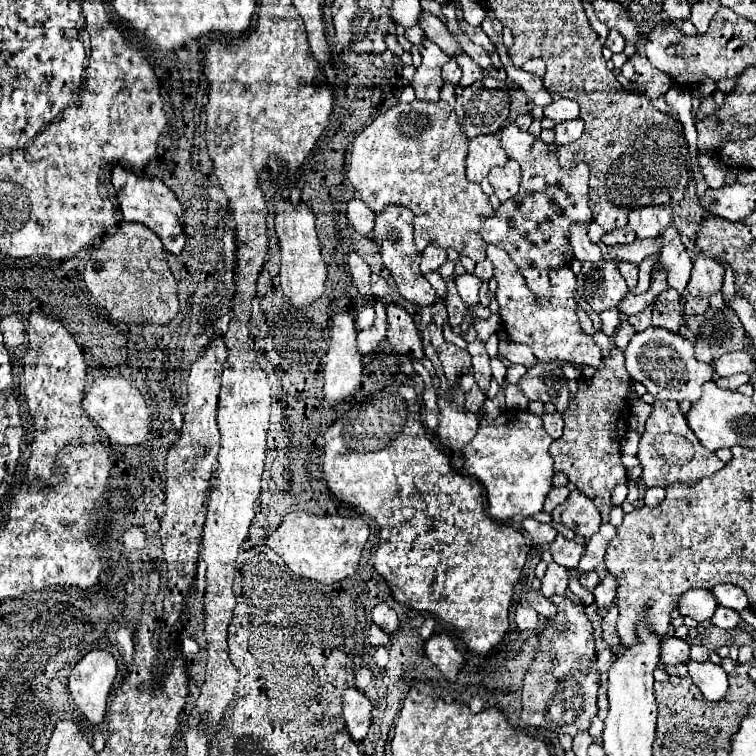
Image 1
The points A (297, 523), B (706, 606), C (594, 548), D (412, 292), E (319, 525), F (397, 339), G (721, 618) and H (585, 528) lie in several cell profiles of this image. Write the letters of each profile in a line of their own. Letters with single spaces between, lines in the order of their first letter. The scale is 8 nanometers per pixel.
A E
B
C
D
F
G
H

